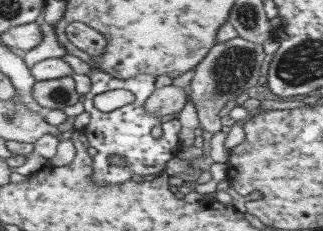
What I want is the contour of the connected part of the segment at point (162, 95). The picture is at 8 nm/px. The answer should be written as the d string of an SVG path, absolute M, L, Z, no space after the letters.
M168 85L154 89L144 102L144 109L149 114L161 118L169 114L179 115L187 102L188 95L183 91L183 87Z

